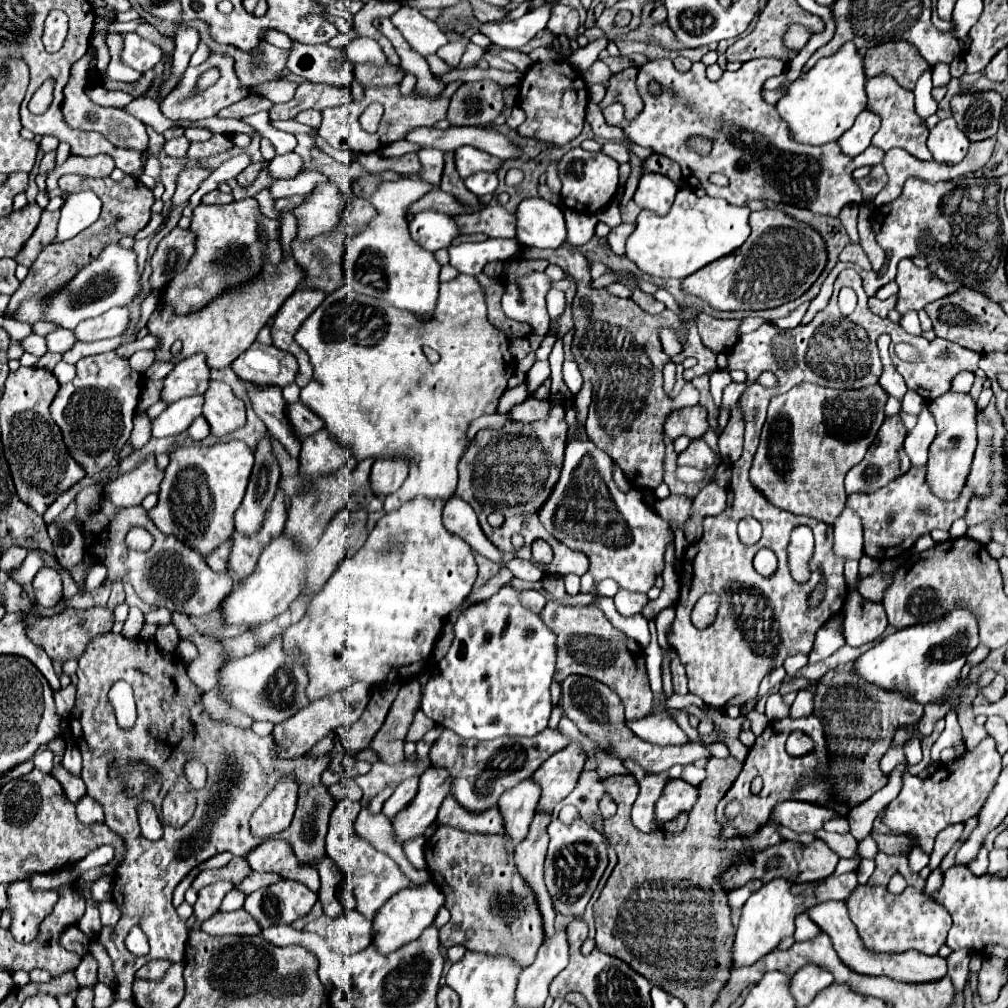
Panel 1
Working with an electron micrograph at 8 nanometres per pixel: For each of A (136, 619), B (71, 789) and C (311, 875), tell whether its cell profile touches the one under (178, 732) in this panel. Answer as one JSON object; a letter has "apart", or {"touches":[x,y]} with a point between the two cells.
{"A":{"touches":[127,637]},"B":{"touches":[84,783]},"C":{"touches":[292,850]}}

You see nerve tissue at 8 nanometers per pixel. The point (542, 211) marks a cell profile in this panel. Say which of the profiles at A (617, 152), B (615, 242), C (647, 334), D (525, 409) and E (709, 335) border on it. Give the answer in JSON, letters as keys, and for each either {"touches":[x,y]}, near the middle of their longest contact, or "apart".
{"A":"apart","B":"apart","C":{"touches":[542,248]},"D":"apart","E":"apart"}

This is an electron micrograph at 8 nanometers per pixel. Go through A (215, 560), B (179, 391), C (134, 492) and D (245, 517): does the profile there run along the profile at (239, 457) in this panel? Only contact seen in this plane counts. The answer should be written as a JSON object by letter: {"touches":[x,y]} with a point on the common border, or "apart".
{"A":{"touches":[217,547]},"B":"apart","C":{"touches":[161,482]},"D":{"touches":[245,491]}}

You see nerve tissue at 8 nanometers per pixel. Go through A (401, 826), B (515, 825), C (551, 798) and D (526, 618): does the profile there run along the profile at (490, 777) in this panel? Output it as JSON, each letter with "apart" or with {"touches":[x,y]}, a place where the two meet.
{"A":{"touches":[446,773]},"B":{"touches":[511,788]},"C":{"touches":[545,760]},"D":{"touches":[455,732]}}

